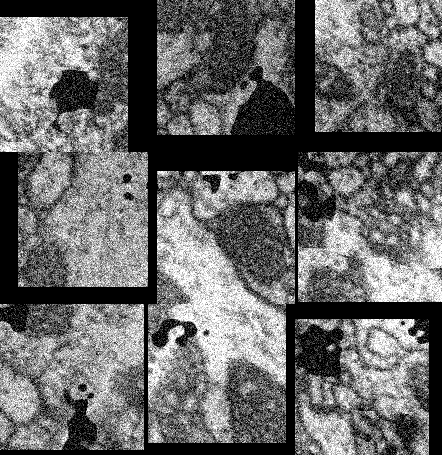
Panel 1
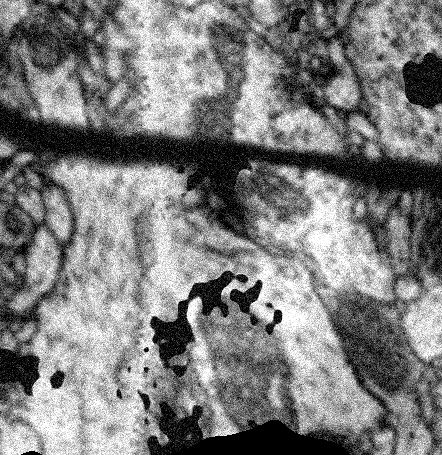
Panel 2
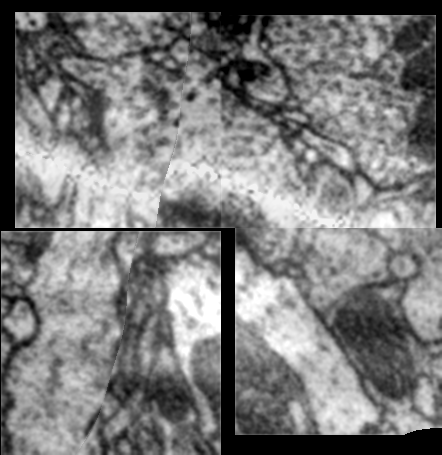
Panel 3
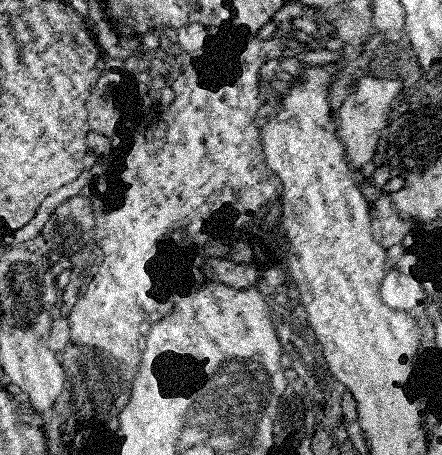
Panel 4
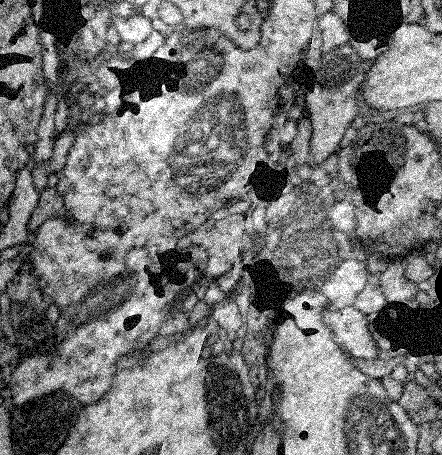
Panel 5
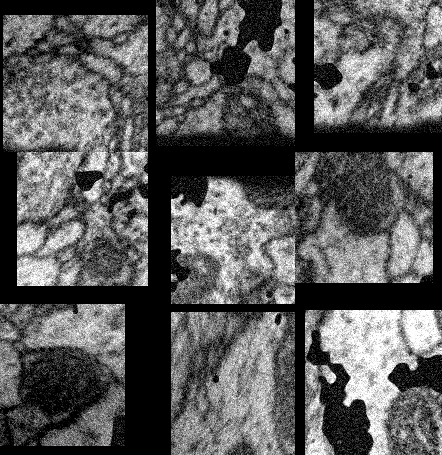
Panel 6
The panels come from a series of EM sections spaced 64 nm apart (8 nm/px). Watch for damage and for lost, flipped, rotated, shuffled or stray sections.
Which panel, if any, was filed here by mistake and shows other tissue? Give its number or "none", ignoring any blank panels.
none

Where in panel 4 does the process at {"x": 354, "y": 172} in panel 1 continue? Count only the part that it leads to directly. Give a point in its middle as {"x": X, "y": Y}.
{"x": 194, "y": 37}

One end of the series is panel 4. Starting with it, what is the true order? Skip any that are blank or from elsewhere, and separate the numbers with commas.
4, 3, 2, 1, 6, 5

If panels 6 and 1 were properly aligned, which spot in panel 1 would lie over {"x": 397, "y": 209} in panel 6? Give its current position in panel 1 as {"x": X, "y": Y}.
{"x": 200, "y": 84}

